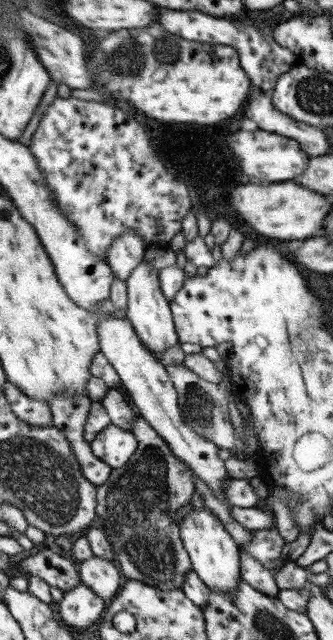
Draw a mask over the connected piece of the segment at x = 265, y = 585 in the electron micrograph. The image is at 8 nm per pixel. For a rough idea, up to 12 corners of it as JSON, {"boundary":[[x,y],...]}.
{"boundary":[[237,550],[240,579],[268,597],[279,589],[273,576],[246,551]]}

